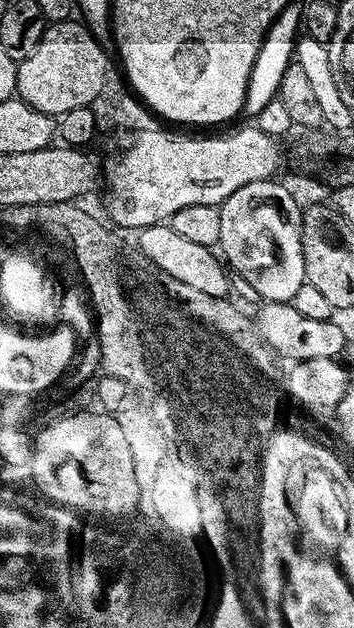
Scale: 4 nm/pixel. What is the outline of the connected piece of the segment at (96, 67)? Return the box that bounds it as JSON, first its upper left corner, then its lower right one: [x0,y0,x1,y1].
[17,19,108,118]

